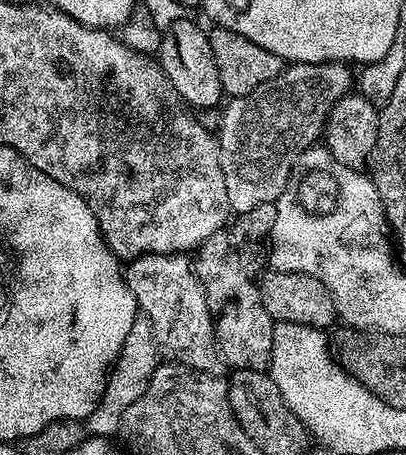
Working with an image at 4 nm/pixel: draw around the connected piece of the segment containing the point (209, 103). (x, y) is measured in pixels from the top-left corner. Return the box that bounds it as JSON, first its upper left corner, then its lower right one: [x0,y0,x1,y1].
[158,18,225,109]

